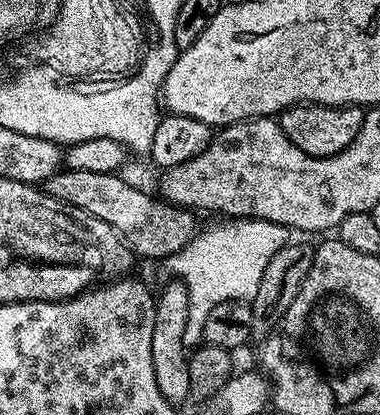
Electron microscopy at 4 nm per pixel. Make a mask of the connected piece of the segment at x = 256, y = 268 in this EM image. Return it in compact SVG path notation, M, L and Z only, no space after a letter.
M231 218L218 220L215 226L199 229L194 238L180 252L168 259L168 266L175 279L186 286L188 304L187 327L184 329L183 344L194 348L202 342L202 325L208 320L208 312L221 302L235 300L252 300L256 296L256 288L260 288L260 276L264 276L264 268L268 268L268 260L280 252L280 248L288 241L287 227L275 222L263 222L257 218Z

